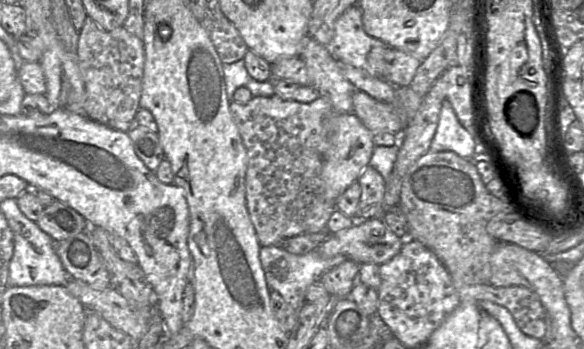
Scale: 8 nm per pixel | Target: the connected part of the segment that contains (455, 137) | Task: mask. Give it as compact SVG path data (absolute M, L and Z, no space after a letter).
M445 99L429 150L454 152L460 157L472 159L475 155L475 146L474 136L461 125L452 104Z

